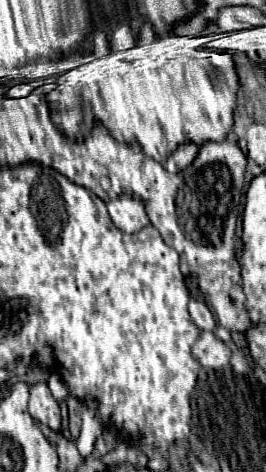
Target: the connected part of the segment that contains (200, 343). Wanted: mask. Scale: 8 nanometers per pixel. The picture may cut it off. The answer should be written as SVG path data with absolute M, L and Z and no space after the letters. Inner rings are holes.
M201 332L191 346L191 354L205 370L219 370L229 366L229 348L217 340L213 332Z

